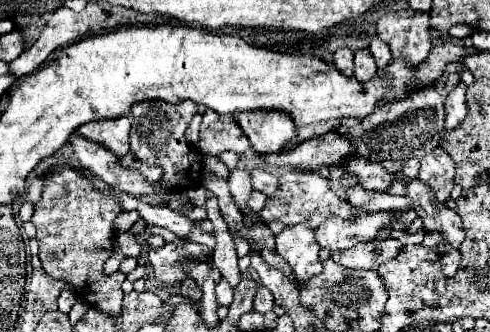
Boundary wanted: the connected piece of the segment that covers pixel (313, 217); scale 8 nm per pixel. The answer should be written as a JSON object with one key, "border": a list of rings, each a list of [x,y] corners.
{"border":[[[288,171],[280,177],[280,189],[274,197],[270,197],[264,205],[264,211],[260,211],[260,219],[264,223],[270,221],[282,221],[284,225],[306,225],[308,229],[320,227],[330,215],[336,215],[340,219],[356,219],[358,215],[366,215],[364,209],[354,209],[346,199],[340,199],[332,189],[326,177],[316,173],[296,173]]]}

